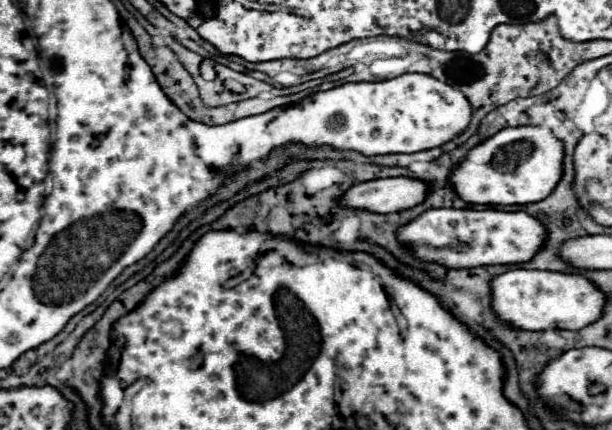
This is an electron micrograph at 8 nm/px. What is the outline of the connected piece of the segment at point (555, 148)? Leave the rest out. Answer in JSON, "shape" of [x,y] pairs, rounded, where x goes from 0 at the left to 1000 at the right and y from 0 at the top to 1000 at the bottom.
{"shape":[[[886,291],[827,295],[778,337],[739,398],[742,444],[778,477],[856,477],[892,463],[918,416],[922,333]]]}

